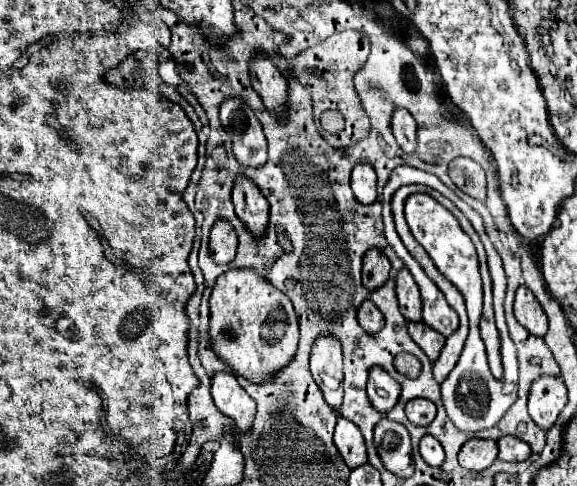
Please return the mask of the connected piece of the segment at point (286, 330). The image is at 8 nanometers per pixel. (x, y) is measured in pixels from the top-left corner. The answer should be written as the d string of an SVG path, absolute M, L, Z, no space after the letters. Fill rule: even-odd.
M234 268L216 280L212 288L212 296L210 296L208 334L210 334L210 344L212 344L214 354L218 354L218 358L224 364L228 364L238 376L244 376L246 380L256 382L256 384L272 380L278 370L282 370L284 366L288 366L288 362L292 362L298 350L298 320L296 320L292 302L280 290L276 290L272 284L268 284L262 276L258 276L252 270ZM226 332L232 332L234 338L228 338Z

